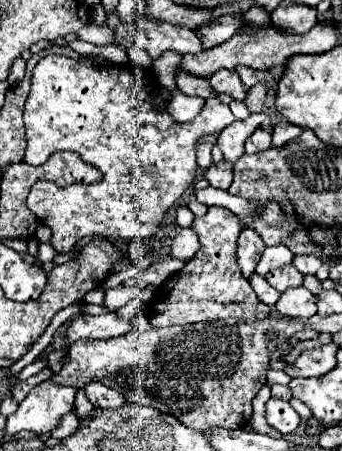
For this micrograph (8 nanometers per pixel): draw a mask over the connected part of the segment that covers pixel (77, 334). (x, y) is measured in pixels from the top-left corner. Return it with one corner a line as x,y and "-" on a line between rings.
105,313
99,317
77,315
65,331
65,347
71,347
75,341
85,339
113,339
125,335
131,329
129,319
119,319
115,313

